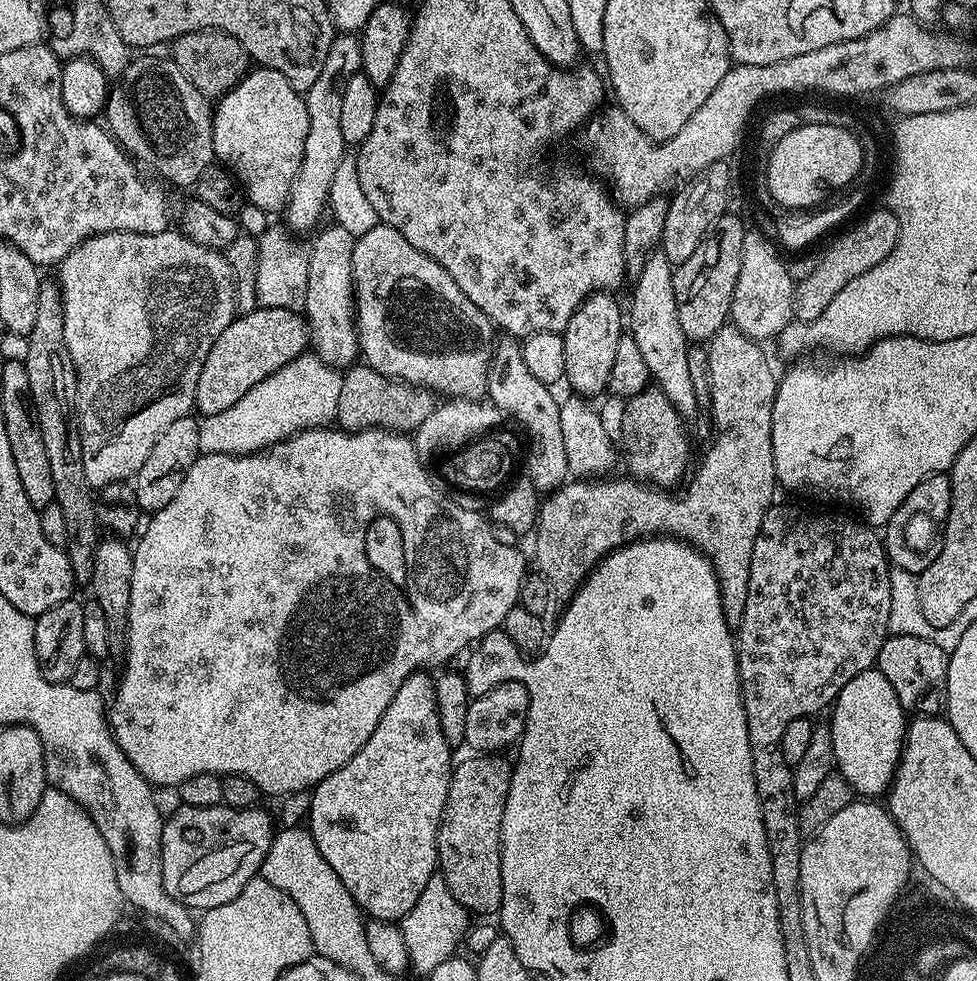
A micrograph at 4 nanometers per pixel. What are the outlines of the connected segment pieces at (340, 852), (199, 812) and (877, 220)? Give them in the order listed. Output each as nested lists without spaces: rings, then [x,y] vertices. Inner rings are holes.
[[[417,670],[407,676],[402,682],[402,686],[398,686],[398,694],[394,694],[390,706],[386,706],[386,714],[382,714],[382,718],[378,718],[378,726],[374,726],[374,734],[370,734],[366,746],[362,746],[362,750],[358,750],[358,754],[354,754],[354,758],[350,758],[350,762],[346,762],[346,766],[334,770],[334,774],[330,774],[310,792],[312,800],[306,819],[306,828],[312,833],[322,858],[329,863],[330,869],[338,874],[338,878],[342,880],[342,886],[346,886],[346,890],[350,890],[361,913],[367,914],[373,920],[391,920],[393,922],[403,920],[406,914],[410,914],[410,910],[414,910],[414,902],[418,902],[422,890],[426,890],[426,882],[430,882],[430,878],[437,875],[438,872],[436,839],[452,781],[454,748],[448,743],[440,725],[440,708],[436,705],[435,679],[431,675],[428,677],[424,672],[427,671]]]
[[[180,804],[172,813],[167,813],[164,829],[162,830],[162,882],[166,886],[166,894],[170,894],[170,898],[180,901],[189,908],[189,910],[207,910],[214,906],[222,906],[222,902],[230,902],[230,898],[238,898],[238,894],[242,894],[242,890],[246,886],[246,882],[250,882],[261,871],[263,859],[266,858],[267,851],[270,850],[272,839],[274,837],[274,820],[263,812],[263,807],[254,808],[229,808],[227,804],[215,804],[214,806],[190,806],[189,804]]]
[[[881,206],[868,213],[860,224],[834,241],[825,250],[818,264],[801,281],[799,279],[795,283],[792,293],[793,317],[799,323],[808,323],[820,317],[842,287],[882,262],[893,250],[897,240],[898,220],[890,208]]]

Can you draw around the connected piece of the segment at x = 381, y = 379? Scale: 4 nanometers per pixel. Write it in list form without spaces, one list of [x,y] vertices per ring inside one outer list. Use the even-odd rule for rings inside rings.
[[[360,362],[349,367],[342,375],[335,423],[344,430],[383,428],[401,434],[412,434],[418,426],[422,426],[422,422],[426,422],[426,418],[430,418],[436,405],[437,401],[428,389],[416,388],[402,380],[392,380]]]

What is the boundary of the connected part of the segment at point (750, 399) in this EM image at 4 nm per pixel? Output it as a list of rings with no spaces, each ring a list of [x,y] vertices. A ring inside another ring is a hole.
[[[725,326],[715,332],[712,339],[707,341],[706,347],[710,362],[710,419],[716,433],[713,434],[712,445],[705,450],[696,473],[694,468],[683,487],[673,492],[649,490],[632,478],[572,478],[561,484],[541,503],[540,516],[534,529],[536,564],[540,567],[537,569],[539,575],[550,578],[553,589],[579,588],[592,573],[592,569],[623,544],[631,544],[633,540],[641,538],[667,536],[699,548],[701,554],[711,562],[718,578],[726,622],[729,628],[739,629],[742,614],[746,614],[746,594],[750,586],[750,558],[754,554],[754,542],[758,538],[758,530],[762,526],[766,510],[774,503],[772,495],[778,492],[772,450],[772,411],[778,376],[777,373],[772,373],[772,368],[760,349],[763,347],[734,326]]]

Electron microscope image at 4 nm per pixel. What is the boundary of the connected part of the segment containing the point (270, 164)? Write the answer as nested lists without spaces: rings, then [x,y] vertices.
[[[256,66],[242,78],[242,82],[238,82],[238,86],[219,97],[215,105],[212,114],[212,155],[236,177],[247,203],[249,200],[254,207],[261,208],[264,212],[283,213],[288,207],[294,178],[302,166],[302,150],[306,146],[307,129],[308,111],[304,105],[304,96],[296,92],[288,79],[278,74],[278,70]]]

